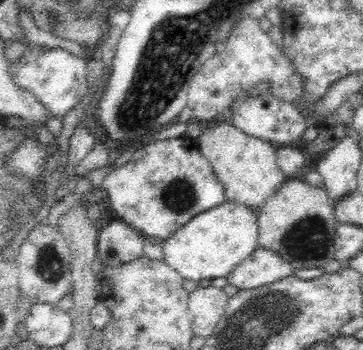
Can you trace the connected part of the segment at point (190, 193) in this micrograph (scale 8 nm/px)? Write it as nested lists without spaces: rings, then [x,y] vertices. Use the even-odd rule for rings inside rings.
[[[186,135],[139,147],[126,164],[109,171],[97,191],[114,208],[117,219],[133,226],[145,238],[156,236],[161,241],[166,241],[199,212],[225,201],[224,187],[210,161]]]

